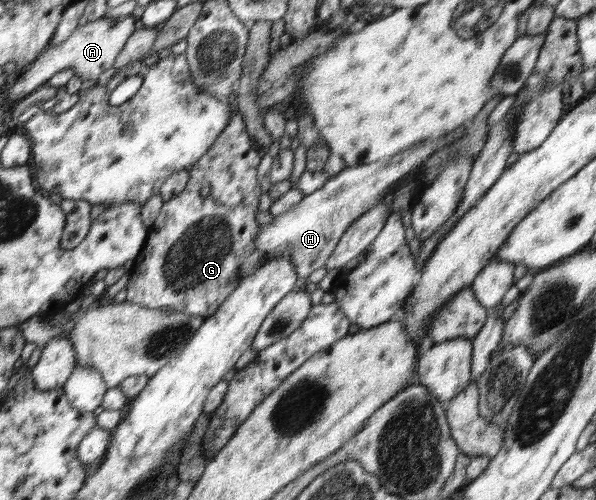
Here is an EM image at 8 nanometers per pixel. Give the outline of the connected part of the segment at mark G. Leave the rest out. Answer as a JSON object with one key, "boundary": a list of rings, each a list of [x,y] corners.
{"boundary":[[[235,92],[226,102],[233,109],[229,125],[219,135],[213,147],[188,170],[186,187],[174,199],[164,203],[149,229],[150,239],[145,247],[147,250],[129,274],[125,299],[128,303],[209,318],[224,305],[225,299],[241,283],[242,277],[237,274],[238,267],[256,251],[253,241],[260,225],[255,220],[262,195],[260,187],[256,185],[256,165],[260,163],[260,155],[250,141],[251,136],[245,127],[245,120],[237,111]]]}

